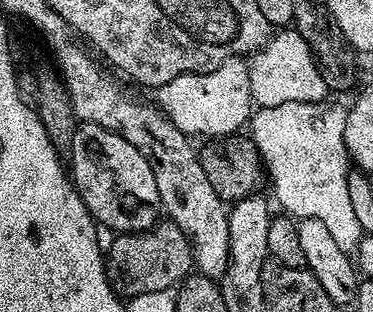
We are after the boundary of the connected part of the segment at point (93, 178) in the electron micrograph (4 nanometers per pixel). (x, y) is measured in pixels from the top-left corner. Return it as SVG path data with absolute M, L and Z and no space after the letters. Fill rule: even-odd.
M80 123L77 126L70 156L70 178L76 184L76 190L79 191L92 218L101 228L109 227L112 233L149 231L161 218L158 184L154 181L154 169L150 169L150 161L142 157L142 153L138 153L138 149L130 145L130 141L110 129L102 129L102 125Z

